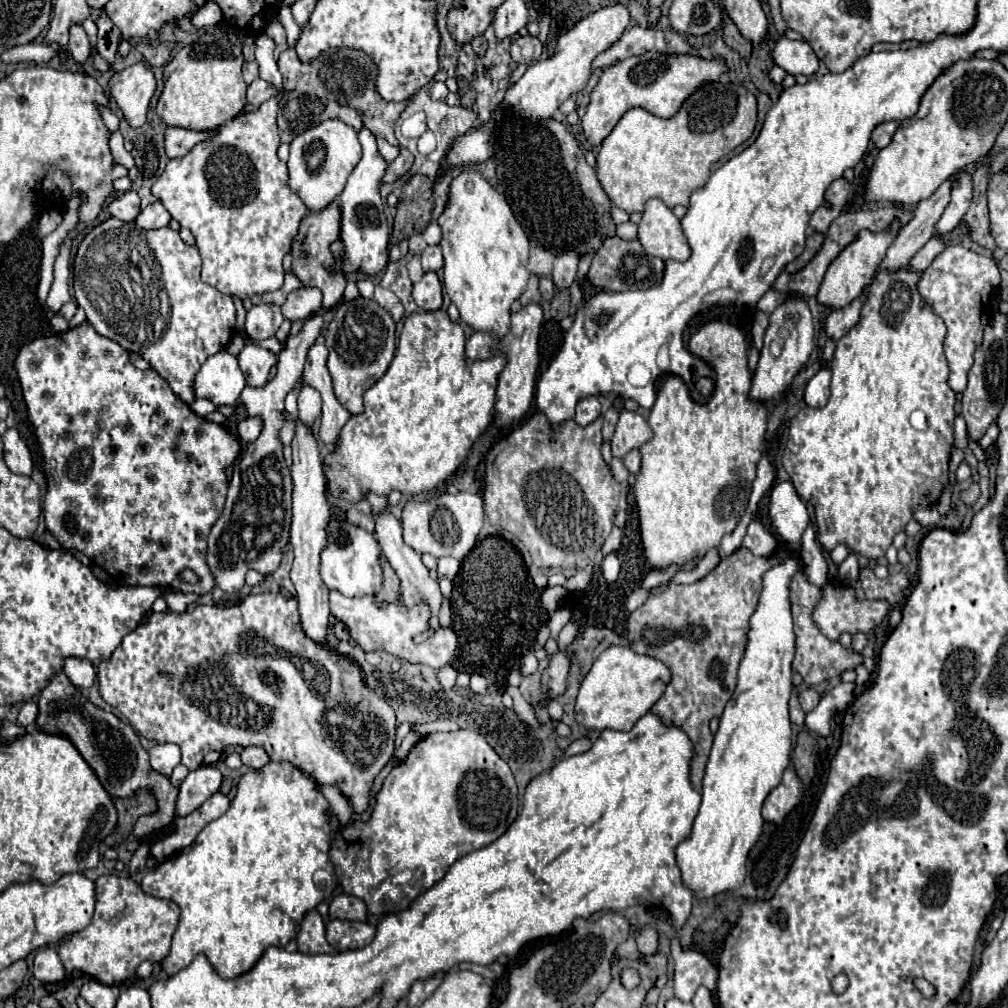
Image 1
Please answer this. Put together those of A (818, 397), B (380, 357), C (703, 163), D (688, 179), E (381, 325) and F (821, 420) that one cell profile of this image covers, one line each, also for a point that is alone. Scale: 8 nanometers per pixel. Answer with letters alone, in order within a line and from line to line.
A
B E
C D
F

